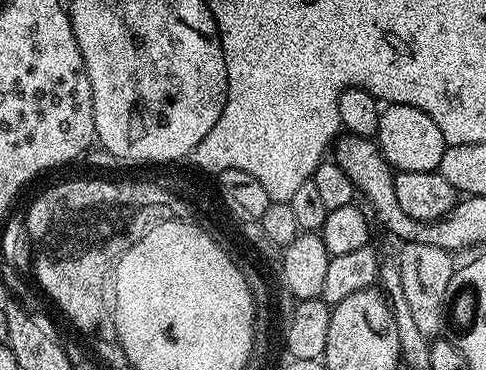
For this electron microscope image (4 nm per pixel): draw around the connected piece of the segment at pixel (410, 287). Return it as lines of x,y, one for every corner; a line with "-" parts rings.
404,242
398,247
399,271
401,285
405,287
405,301
417,323
417,329
428,340
434,340
444,333
443,321
447,318
447,293
451,290
451,281
457,278
457,265
452,251
433,248
433,244
417,244

